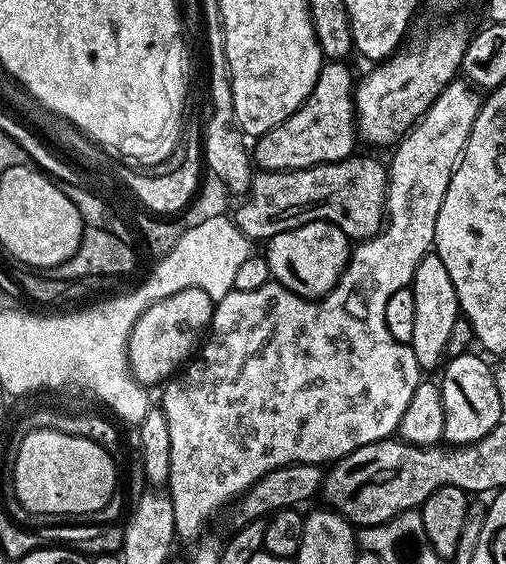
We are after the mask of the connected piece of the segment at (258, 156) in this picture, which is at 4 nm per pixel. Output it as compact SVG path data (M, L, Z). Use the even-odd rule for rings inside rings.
M342 61L323 62L314 91L304 105L266 135L257 136L252 159L263 171L299 171L321 163L338 163L355 154L356 112L354 109L355 76L350 76Z

